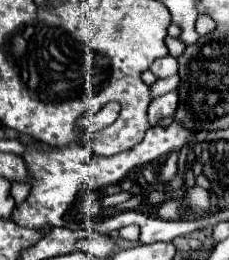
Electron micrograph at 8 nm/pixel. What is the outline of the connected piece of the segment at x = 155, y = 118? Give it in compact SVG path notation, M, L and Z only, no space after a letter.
M169 91L161 97L155 97L151 99L151 105L149 105L149 123L151 125L157 125L163 117L173 117L175 115L175 109L177 109L177 91Z

